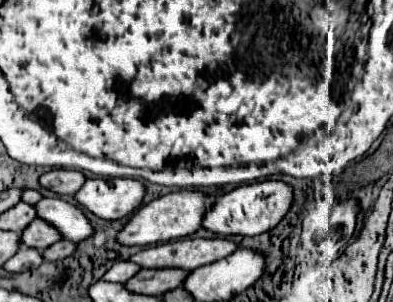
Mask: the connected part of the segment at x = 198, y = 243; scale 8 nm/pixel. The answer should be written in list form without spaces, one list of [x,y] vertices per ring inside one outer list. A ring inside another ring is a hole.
[[[182,239],[176,243],[154,245],[138,251],[128,261],[142,269],[184,269],[194,271],[196,267],[214,263],[236,251],[236,245],[228,239]]]

